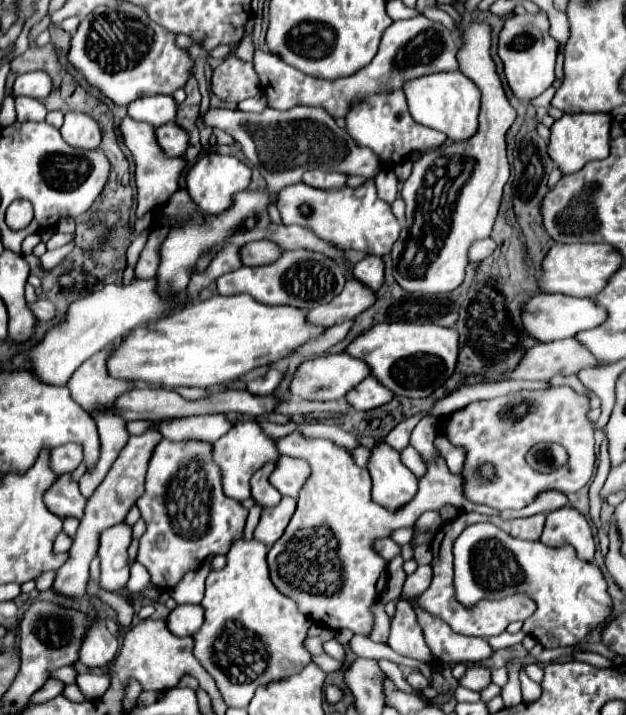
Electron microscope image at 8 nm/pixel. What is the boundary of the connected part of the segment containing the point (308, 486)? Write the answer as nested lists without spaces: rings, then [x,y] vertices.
[[[422,417],[420,425],[416,425],[414,431],[412,431],[410,445],[416,451],[420,451],[428,471],[418,481],[416,497],[406,507],[402,507],[394,513],[372,501],[372,497],[370,497],[370,487],[372,487],[370,475],[366,473],[366,469],[360,469],[354,463],[354,457],[348,449],[338,447],[336,443],[332,443],[328,439],[306,439],[298,433],[286,435],[286,437],[276,441],[276,447],[282,455],[302,457],[302,459],[308,461],[310,477],[304,483],[304,487],[300,489],[298,507],[296,507],[296,513],[294,513],[290,525],[286,527],[284,535],[268,551],[270,579],[282,595],[296,601],[296,605],[300,607],[300,613],[308,615],[320,627],[326,627],[326,629],[332,629],[332,631],[350,629],[352,633],[360,633],[360,635],[366,635],[370,631],[370,605],[386,587],[386,565],[388,565],[388,561],[384,561],[372,549],[372,541],[376,537],[386,537],[388,531],[394,531],[398,527],[412,527],[424,511],[436,511],[436,509],[440,509],[442,505],[448,505],[448,503],[458,507],[460,511],[462,511],[464,505],[476,505],[462,495],[462,477],[452,475],[448,471],[444,459],[440,457],[438,449],[434,447],[434,437],[438,435],[436,423],[438,423],[436,417]]]

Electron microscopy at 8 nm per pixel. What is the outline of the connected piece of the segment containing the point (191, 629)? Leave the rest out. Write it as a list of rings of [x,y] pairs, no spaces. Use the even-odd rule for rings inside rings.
[[[192,603],[176,605],[176,609],[170,611],[166,623],[168,623],[170,633],[174,633],[178,637],[194,635],[196,629],[200,629],[204,623],[204,607],[192,605]]]

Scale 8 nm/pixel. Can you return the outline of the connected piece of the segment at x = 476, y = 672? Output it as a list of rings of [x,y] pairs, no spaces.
[[[472,667],[470,671],[466,671],[466,675],[460,679],[460,683],[468,689],[480,691],[490,683],[490,671],[482,669],[482,667]]]

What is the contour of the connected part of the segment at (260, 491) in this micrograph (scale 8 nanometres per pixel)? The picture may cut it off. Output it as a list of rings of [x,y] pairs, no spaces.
[[[268,463],[264,469],[256,471],[252,475],[252,497],[262,505],[262,507],[274,507],[280,503],[282,495],[278,489],[274,489],[270,483],[268,483],[268,475],[272,473],[274,469],[274,463]]]

